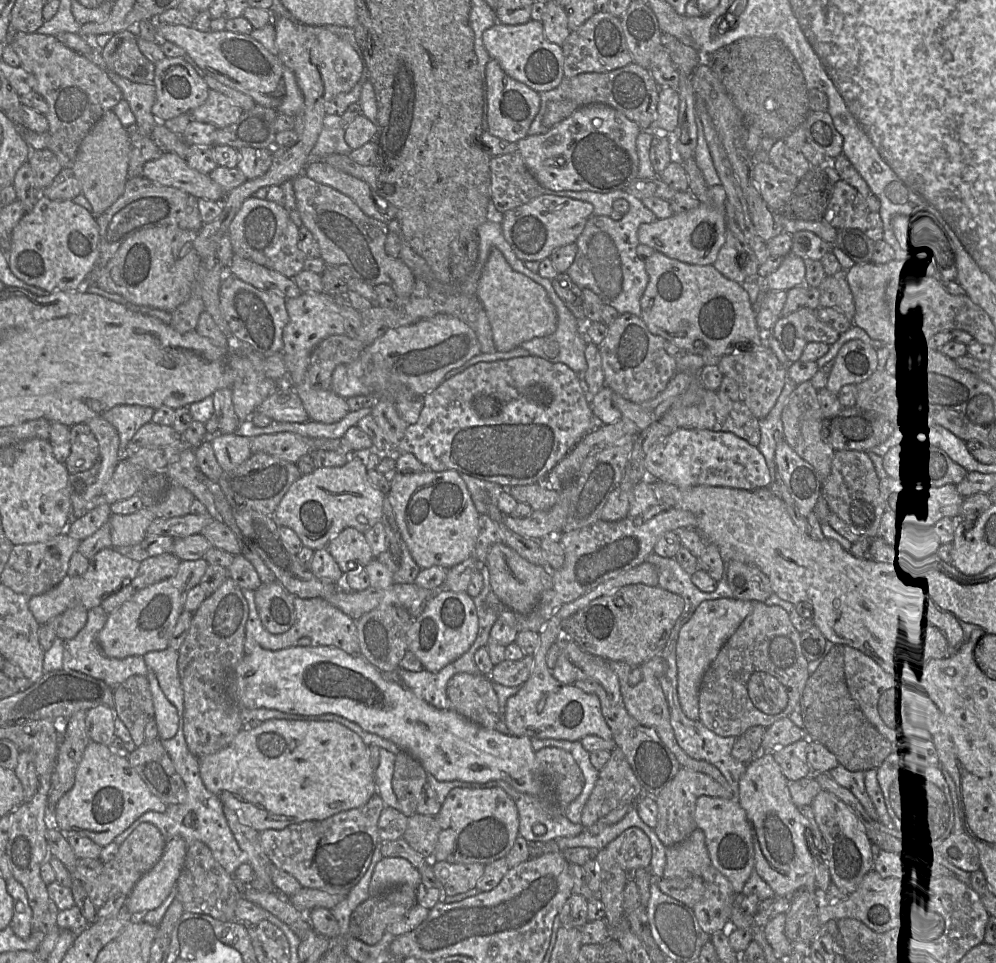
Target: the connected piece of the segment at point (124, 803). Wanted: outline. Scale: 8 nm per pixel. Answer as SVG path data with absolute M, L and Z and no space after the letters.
M89 742L76 769L73 787L61 797L52 811L52 825L65 834L79 834L105 847L145 812L164 812L166 808L167 805L149 790L126 757L119 756L105 745Z

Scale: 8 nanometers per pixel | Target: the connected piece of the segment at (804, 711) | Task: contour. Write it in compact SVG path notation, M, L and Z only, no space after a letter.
M832 645L817 668L810 673L798 711L807 738L825 746L835 755L839 765L849 771L877 770L895 753L895 745L878 732L851 697L844 672L845 646Z

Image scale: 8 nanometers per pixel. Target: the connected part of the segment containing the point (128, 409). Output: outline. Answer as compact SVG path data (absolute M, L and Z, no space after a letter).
M117 405L100 415L111 423L119 436L120 458L126 456L127 445L137 430L151 422L155 409L140 405Z

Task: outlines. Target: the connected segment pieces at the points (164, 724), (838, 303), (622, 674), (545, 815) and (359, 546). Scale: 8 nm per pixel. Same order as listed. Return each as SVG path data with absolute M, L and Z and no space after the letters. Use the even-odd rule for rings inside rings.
M148 672L147 679L152 693L158 739L170 739L175 736L178 729L179 717L177 710L165 697L152 672Z
M844 273L827 276L818 288L820 290L820 307L838 309L850 320L853 320L855 303Z
M608 660L608 666L618 676L622 703L629 715L633 717L640 725L654 729L660 740L674 754L682 768L706 774L722 785L725 789L730 789L726 780L716 767L706 761L696 760L690 757L679 746L670 723L669 709L661 685L659 683L659 679L655 677L644 677L638 684L631 686L628 682L628 678L633 667L625 662L613 660Z
M427 773L426 776L427 782L430 783L432 788L437 794L437 800L442 804L447 796L447 794L454 787L465 787L465 788L493 788L499 787L503 789L515 802L518 813L519 813L519 835L524 837L528 842L532 841L541 841L547 842L555 840L560 837L574 837L580 834L584 827L582 824L573 824L569 821L563 814L563 811L550 801L545 801L542 797L536 797L530 794L522 793L517 791L513 786L502 780L491 780L485 783L476 783L476 782L464 782L460 780L453 781L439 781L432 774ZM536 824L543 824L546 827L546 832L542 835L536 835L533 832L533 826Z
M351 527L332 538L326 548L344 576L365 568L374 559L364 533Z

